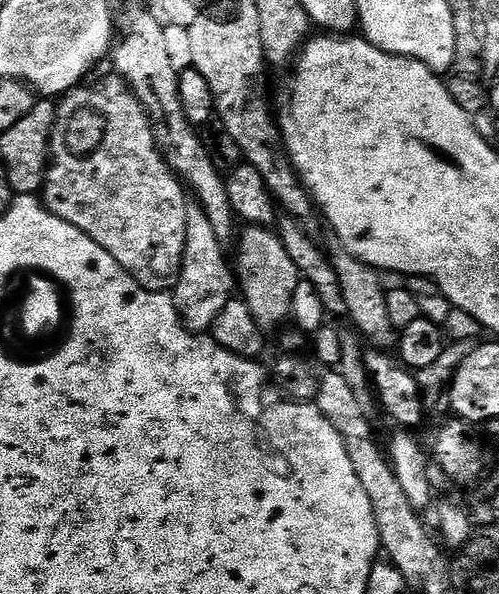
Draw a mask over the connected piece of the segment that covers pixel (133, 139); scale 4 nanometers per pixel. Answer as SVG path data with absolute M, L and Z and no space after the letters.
M113 79L95 88L71 88L57 101L40 200L56 218L76 226L76 230L108 250L108 254L116 258L116 262L129 276L140 280L146 288L162 290L171 278L177 277L182 266L186 241L187 193L182 181L171 172L158 151L150 120L142 104L121 79Z

